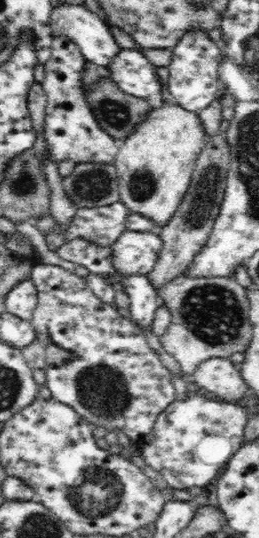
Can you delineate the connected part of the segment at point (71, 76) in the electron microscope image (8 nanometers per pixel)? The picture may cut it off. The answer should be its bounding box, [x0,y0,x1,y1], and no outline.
[42,38,120,164]

